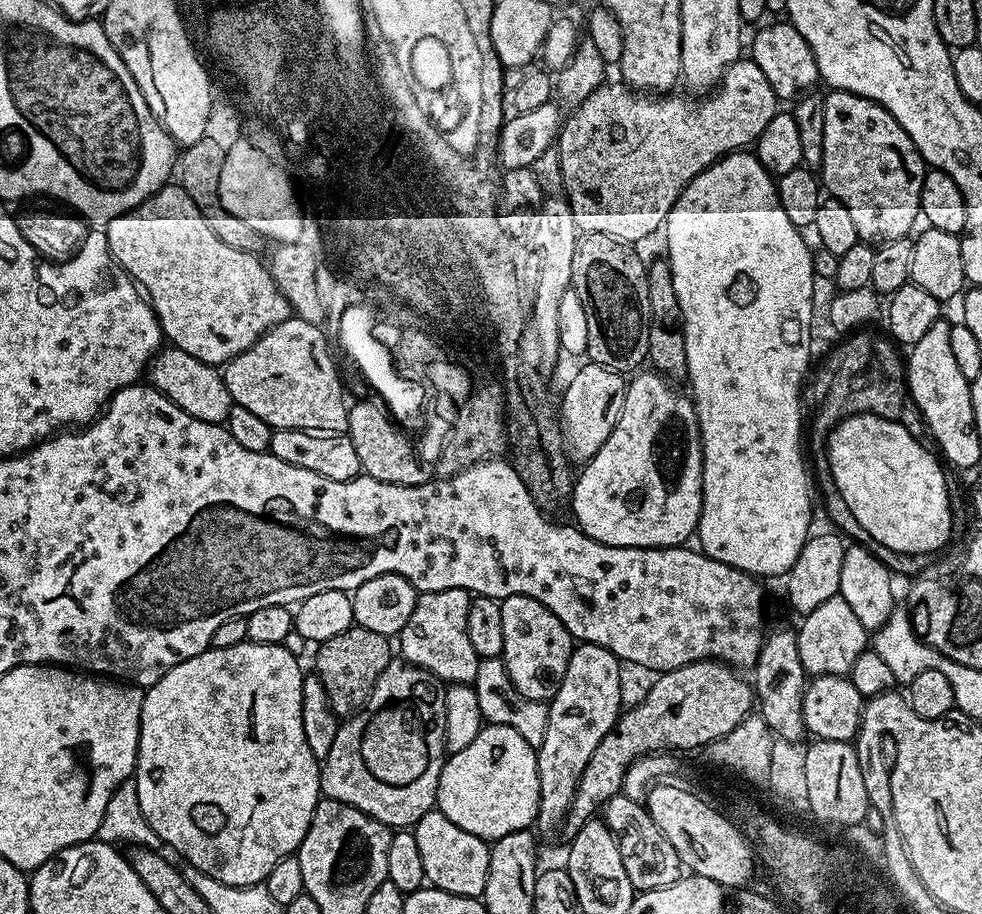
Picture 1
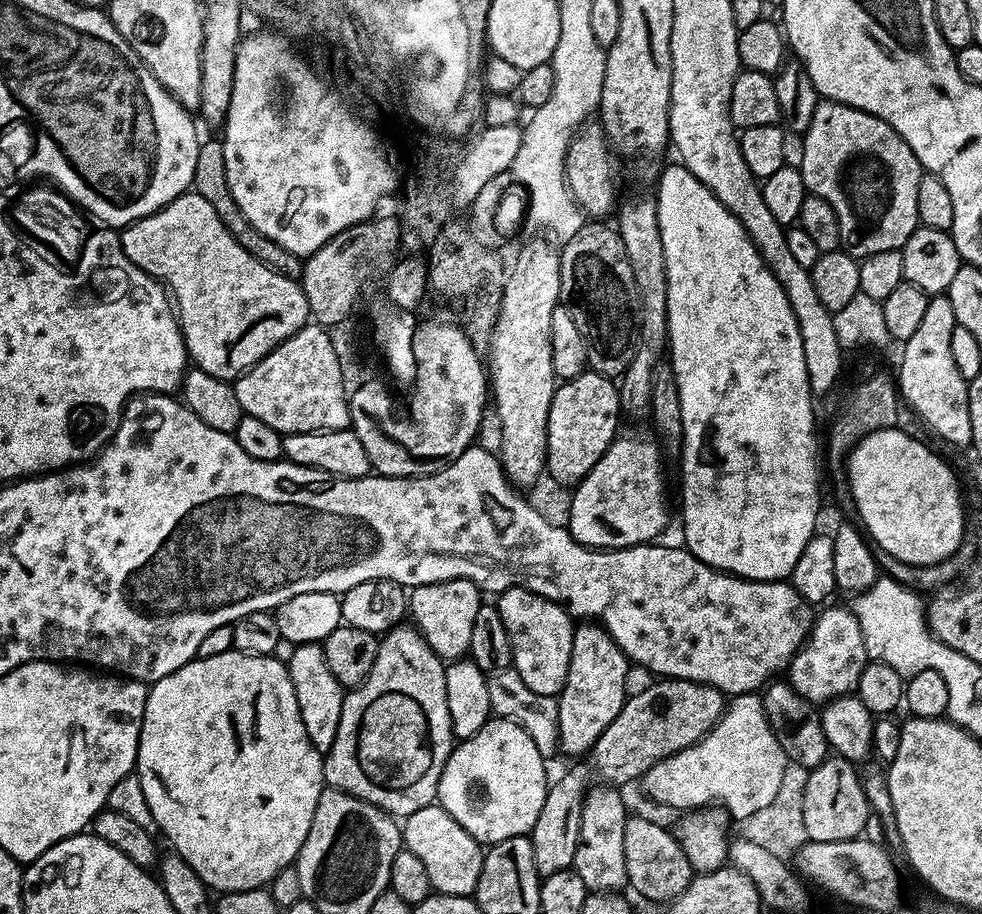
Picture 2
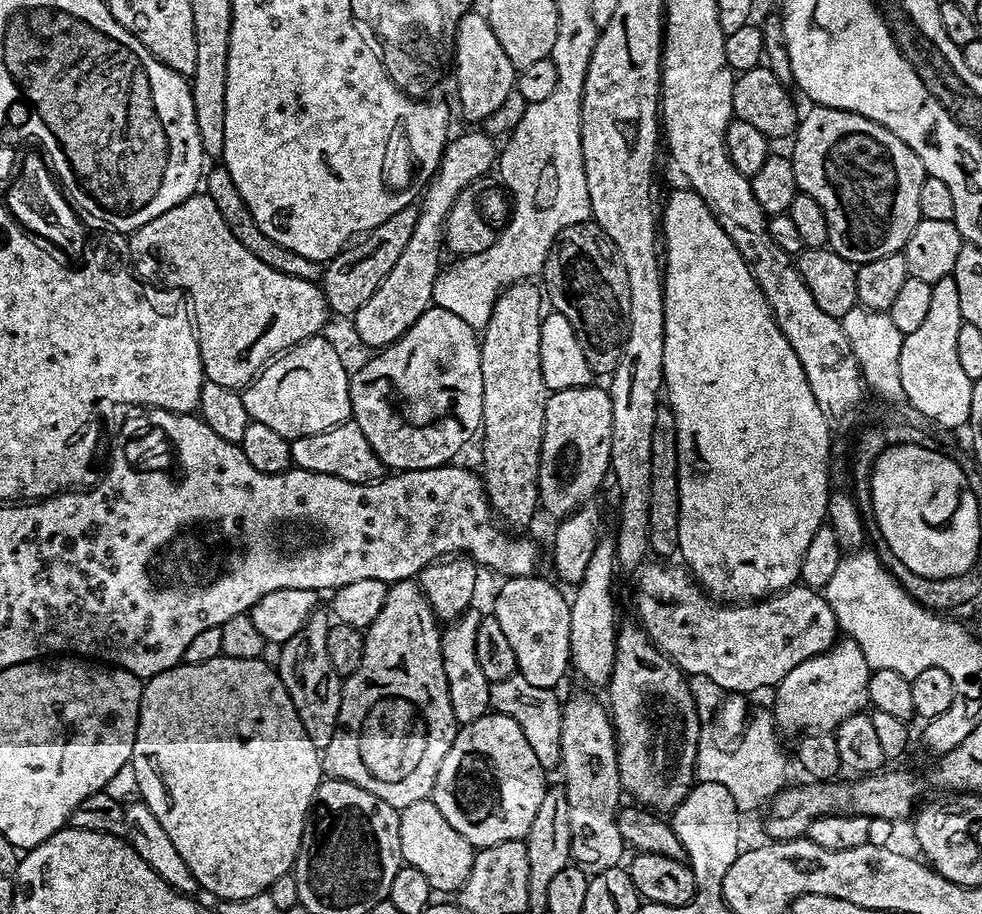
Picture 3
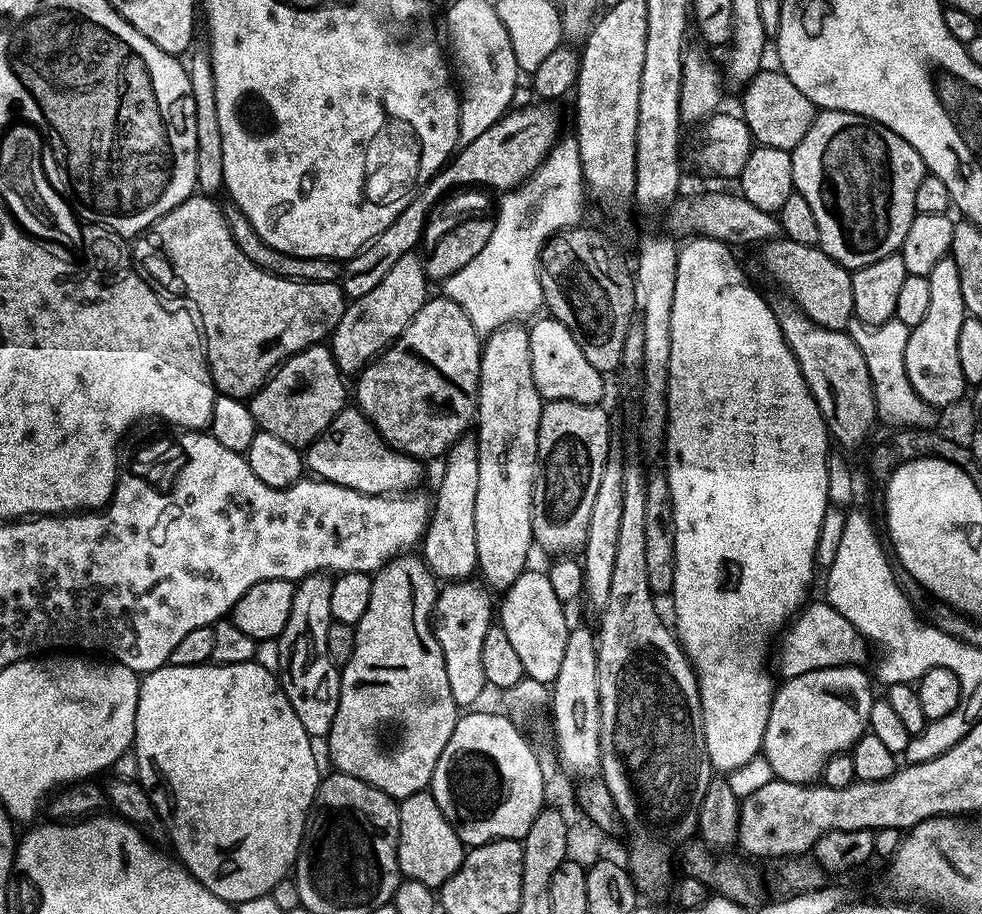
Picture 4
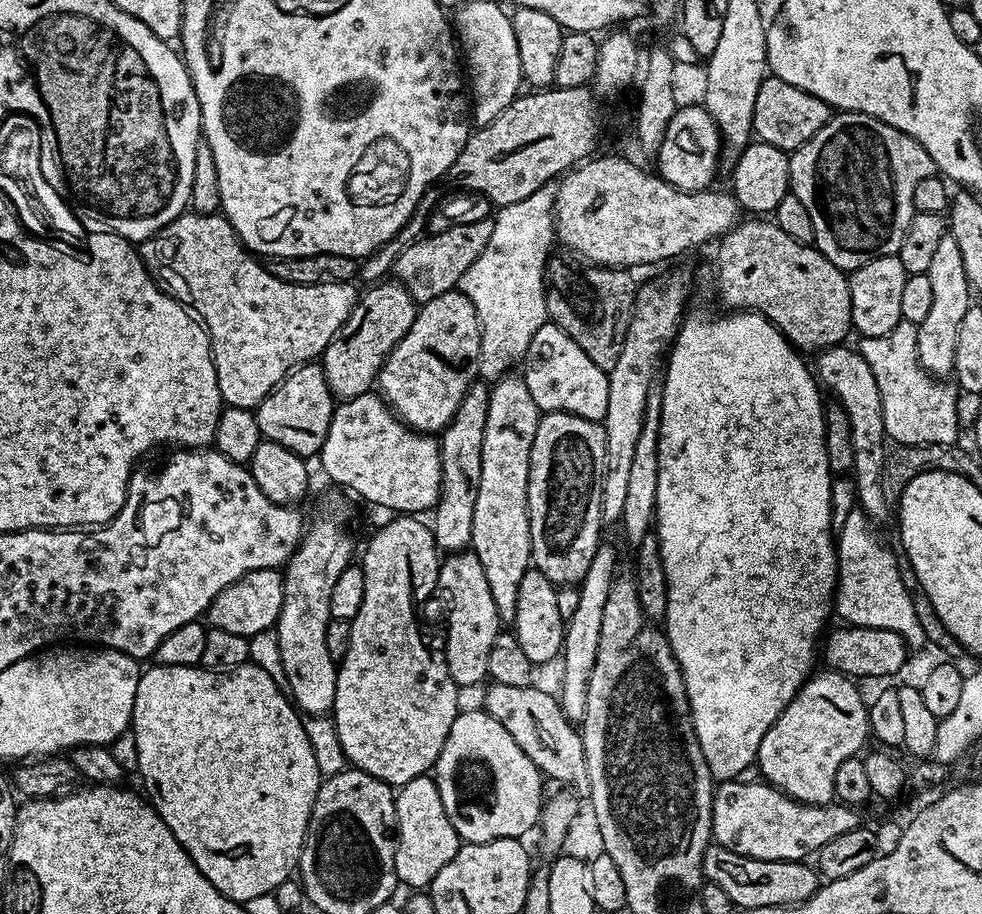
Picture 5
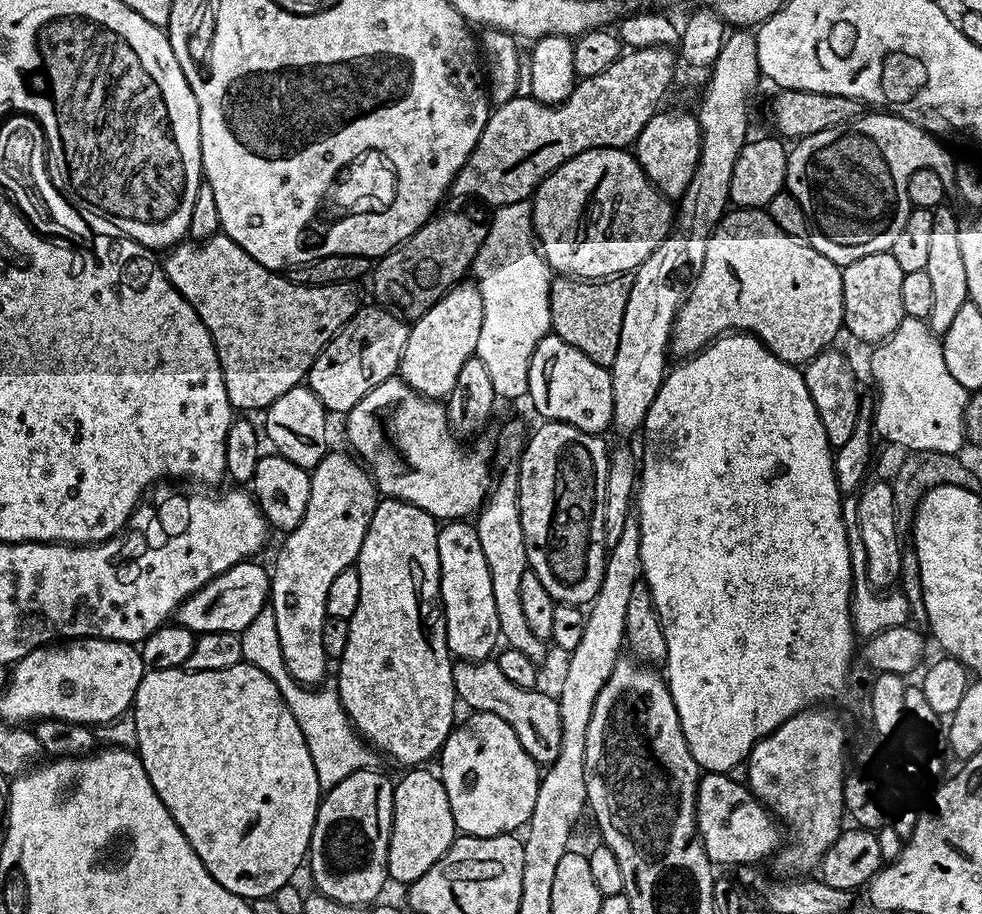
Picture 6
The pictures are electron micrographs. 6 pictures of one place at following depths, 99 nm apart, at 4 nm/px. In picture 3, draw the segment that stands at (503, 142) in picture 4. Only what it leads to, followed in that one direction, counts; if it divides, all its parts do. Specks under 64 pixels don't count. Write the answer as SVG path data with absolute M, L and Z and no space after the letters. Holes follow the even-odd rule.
M405 203L386 222L374 226L374 230L363 233L359 238L351 241L337 256L327 261L322 272L322 287L329 309L340 316L355 317L357 310L370 302L370 294L378 290L378 286L390 274L394 262L398 262L402 250L414 235L414 226L418 223L419 207L415 203Z

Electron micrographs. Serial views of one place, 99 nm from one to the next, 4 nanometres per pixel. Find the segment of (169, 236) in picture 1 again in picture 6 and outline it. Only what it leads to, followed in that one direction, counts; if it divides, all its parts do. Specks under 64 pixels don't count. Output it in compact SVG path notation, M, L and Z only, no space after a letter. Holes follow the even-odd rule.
M217 234L208 240L199 242L181 242L175 245L165 256L168 257L163 257L162 267L166 278L180 291L182 298L186 298L186 302L190 302L190 306L198 314L198 318L202 318L202 322L214 342L218 362L222 366L222 378L226 382L226 394L230 398L233 409L236 410L240 410L240 408L245 408L248 412L254 411L255 408L267 410L275 400L282 398L282 394L286 394L286 390L301 387L305 383L314 358L318 358L318 354L336 337L340 327L356 313L356 309L362 304L362 300L360 300L360 296L355 292L355 287L352 284L331 284L330 286L295 284L287 275L262 266L254 258L250 258L250 254L246 254L246 250L242 250L242 246L238 246L238 242L234 242L229 236L223 234Z

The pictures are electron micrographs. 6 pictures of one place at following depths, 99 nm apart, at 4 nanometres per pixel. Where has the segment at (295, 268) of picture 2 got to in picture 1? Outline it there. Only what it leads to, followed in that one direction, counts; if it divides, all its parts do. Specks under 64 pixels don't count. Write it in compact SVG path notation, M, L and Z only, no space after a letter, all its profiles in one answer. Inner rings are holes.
M206 136L198 142L187 145L178 156L178 176L180 172L178 183L186 190L186 194L190 194L190 198L194 198L200 213L210 222L214 234L218 234L218 238L222 238L226 246L234 246L234 250L255 253L256 247L262 243L260 233L253 230L246 222L242 222L242 218L230 214L228 209L220 203L220 179L225 151L224 146Z

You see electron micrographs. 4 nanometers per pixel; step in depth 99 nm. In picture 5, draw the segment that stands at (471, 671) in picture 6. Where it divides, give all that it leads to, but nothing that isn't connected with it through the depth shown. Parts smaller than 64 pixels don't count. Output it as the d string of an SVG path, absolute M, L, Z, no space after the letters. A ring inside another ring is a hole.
M489 683L483 689L483 711L490 713L495 720L506 726L506 734L518 742L522 754L534 762L534 766L545 777L557 780L560 786L571 790L577 797L587 797L590 790L590 774L586 770L584 738L577 727L566 718L559 699L539 686L502 686Z

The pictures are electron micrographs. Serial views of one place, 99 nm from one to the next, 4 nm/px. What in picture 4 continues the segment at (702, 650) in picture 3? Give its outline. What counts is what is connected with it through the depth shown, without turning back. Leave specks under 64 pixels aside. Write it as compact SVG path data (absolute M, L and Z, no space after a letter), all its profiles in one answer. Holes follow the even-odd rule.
M826 602L812 603L805 603L779 633L781 677L789 680L798 674L810 674L810 670L841 668L847 664L867 665L870 644L863 634L854 630L854 626L850 626L850 622L846 622L846 618L842 618L842 614L838 614L838 610Z

